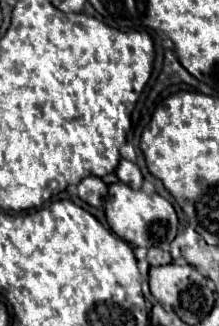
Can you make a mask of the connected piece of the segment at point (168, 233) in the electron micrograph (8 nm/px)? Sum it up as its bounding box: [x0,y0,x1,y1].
[106,182,178,250]

